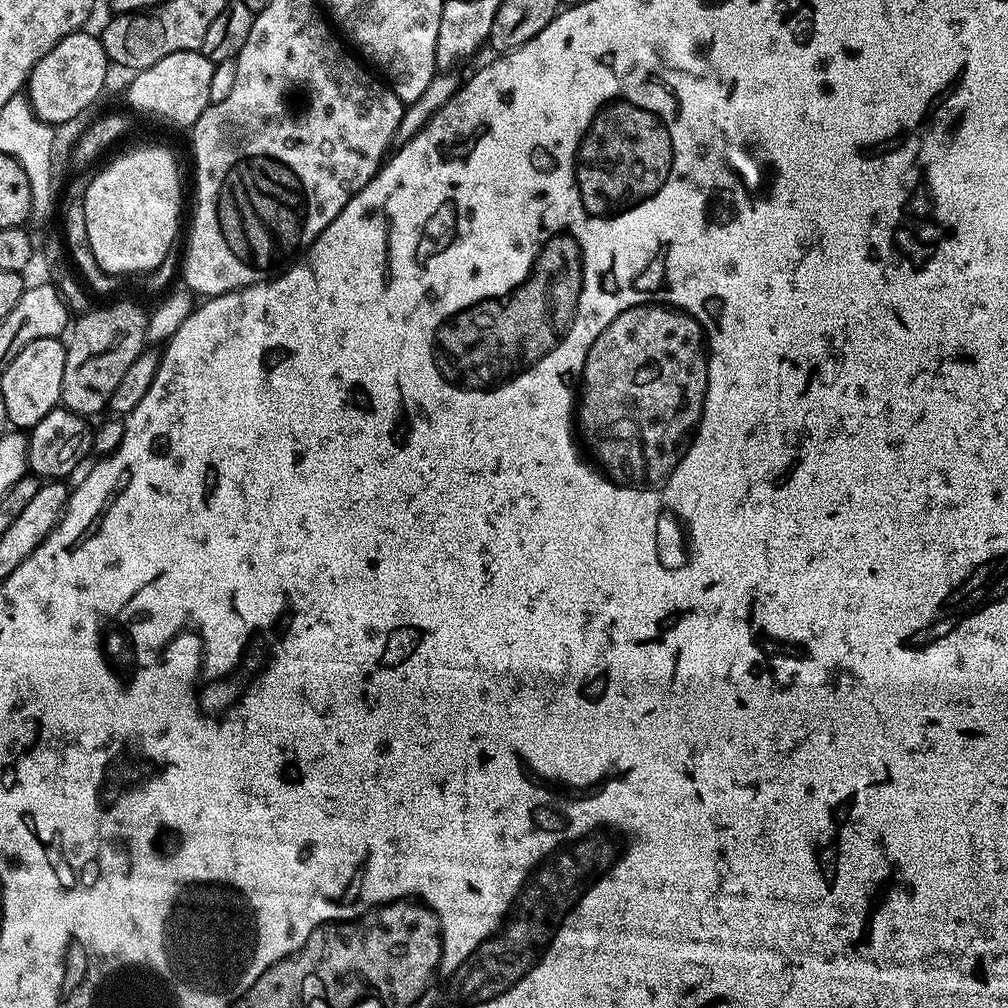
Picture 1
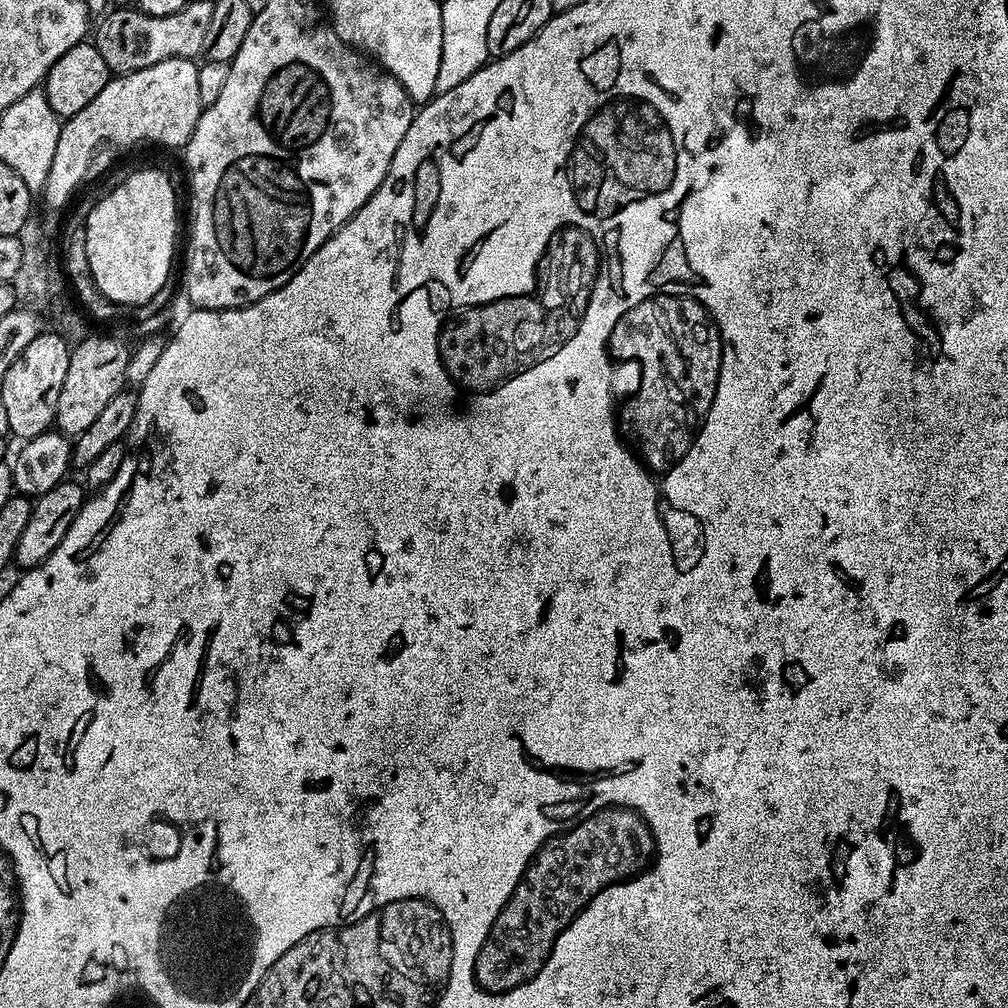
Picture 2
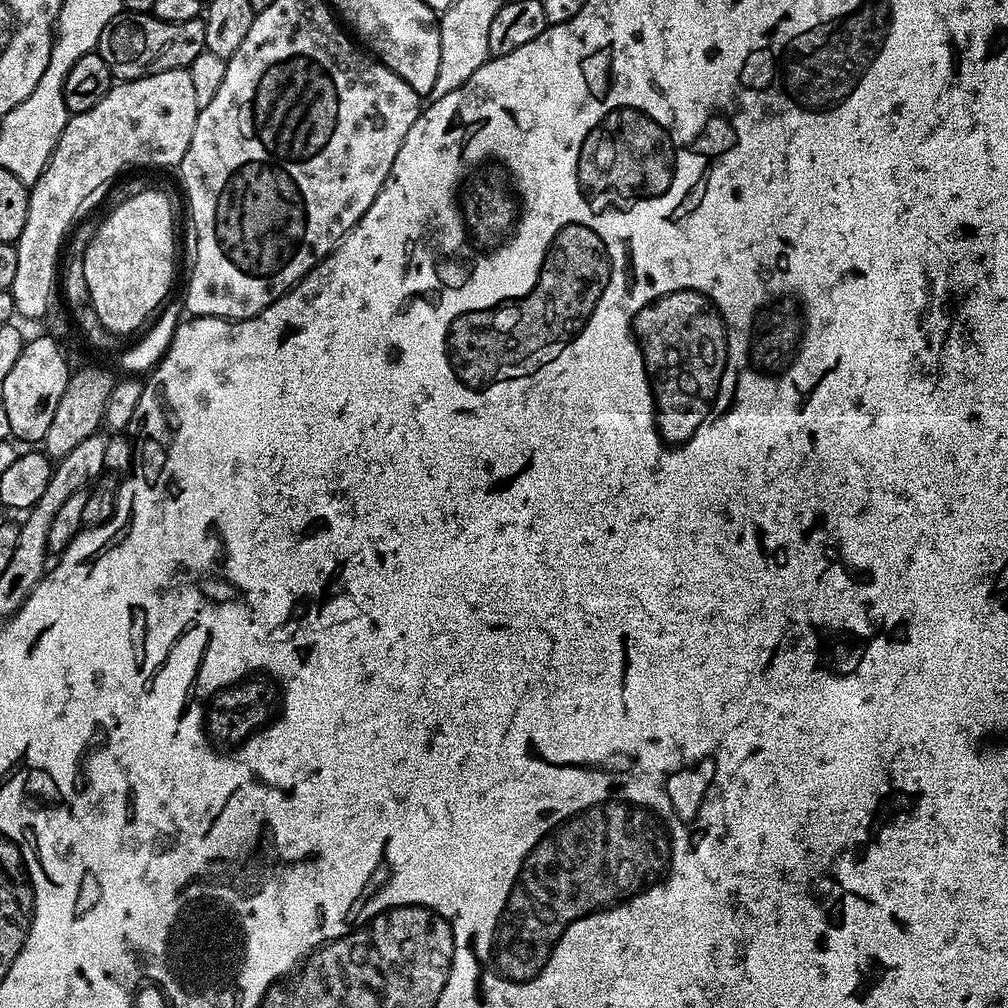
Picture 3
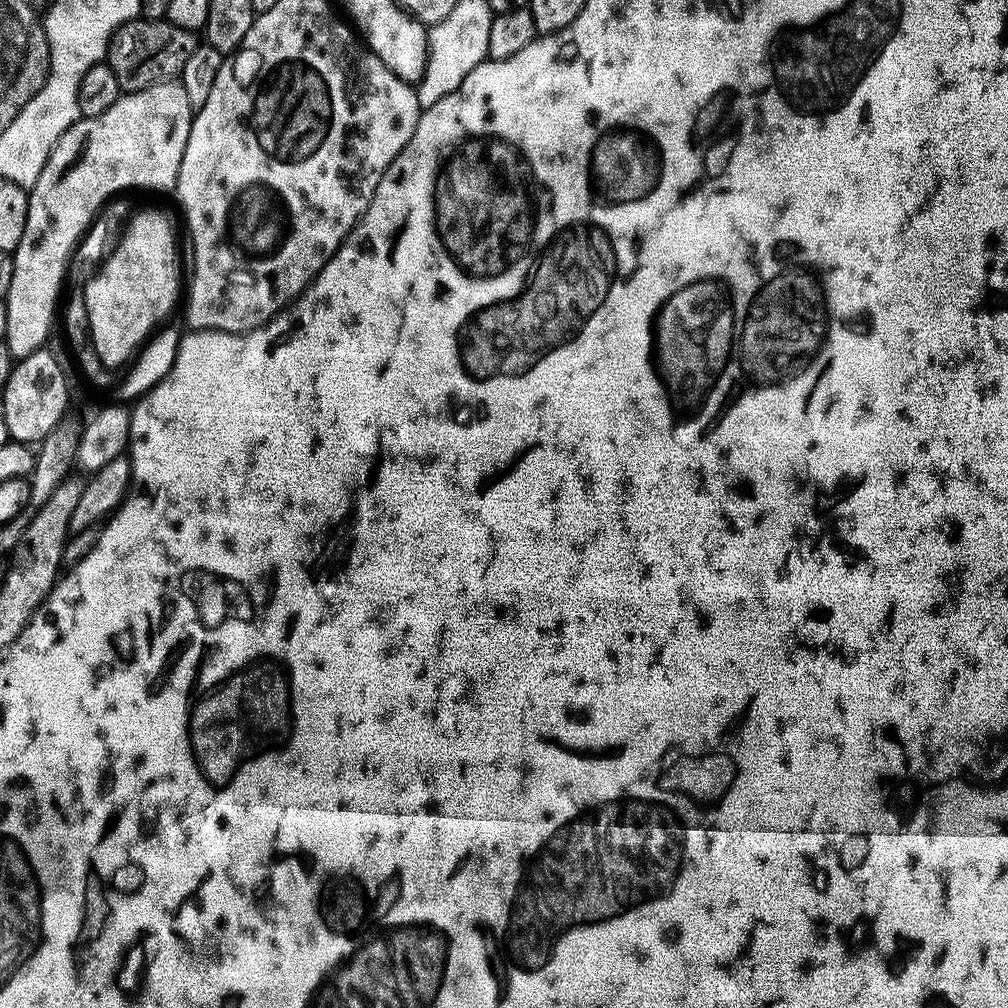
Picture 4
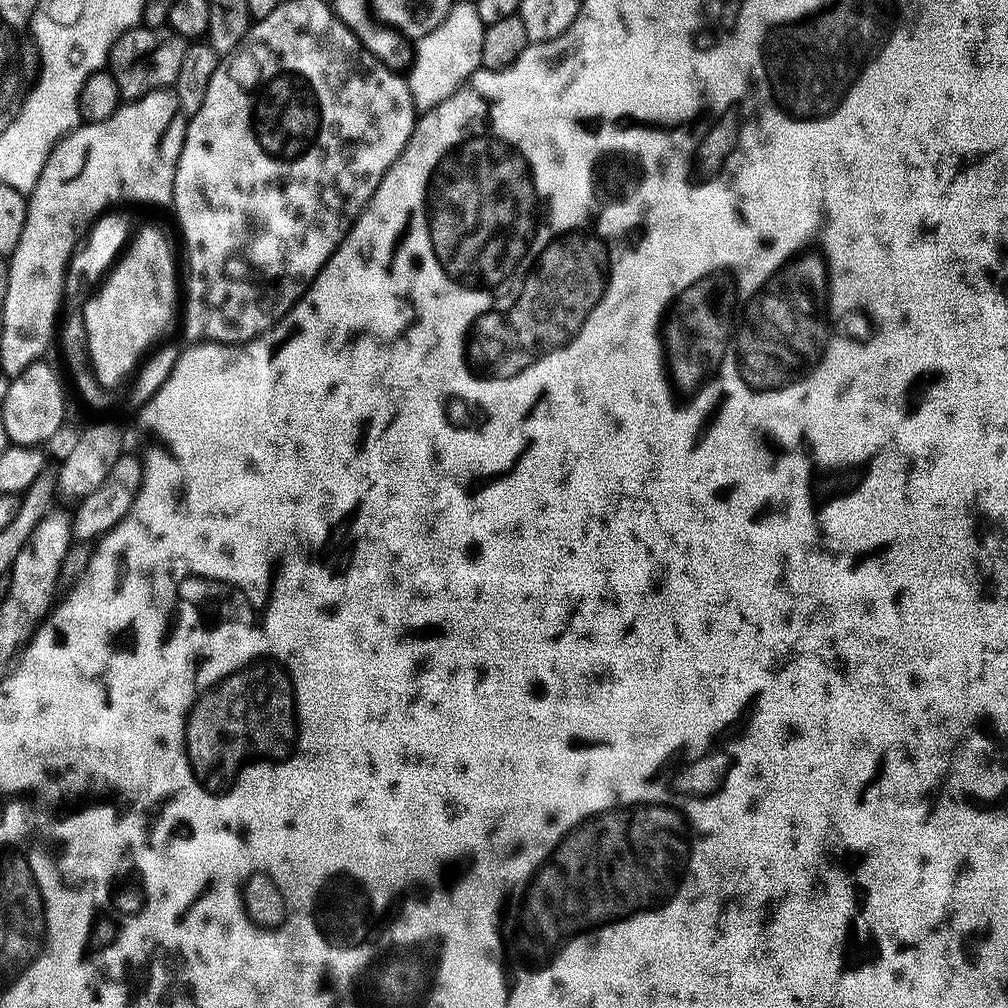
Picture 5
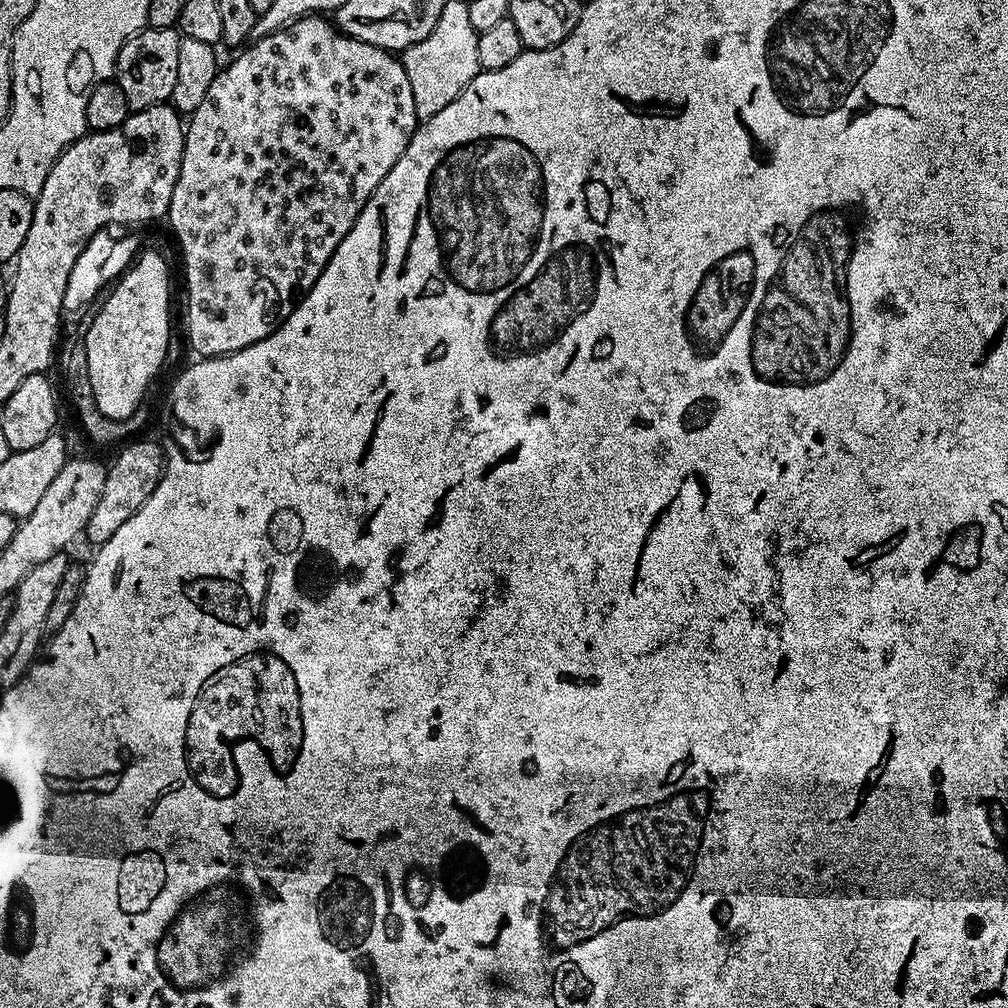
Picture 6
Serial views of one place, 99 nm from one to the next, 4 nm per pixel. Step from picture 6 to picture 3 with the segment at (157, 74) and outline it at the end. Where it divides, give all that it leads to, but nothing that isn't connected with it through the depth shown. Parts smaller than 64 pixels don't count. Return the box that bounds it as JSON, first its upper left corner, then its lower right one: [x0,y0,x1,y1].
[96,12,206,81]

